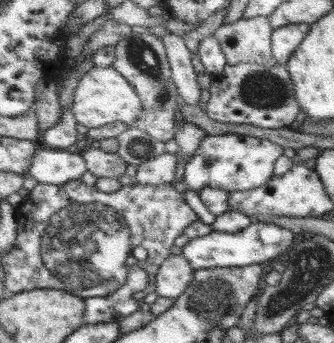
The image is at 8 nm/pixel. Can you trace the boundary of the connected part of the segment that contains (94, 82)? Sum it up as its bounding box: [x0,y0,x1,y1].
[71,67,142,128]

